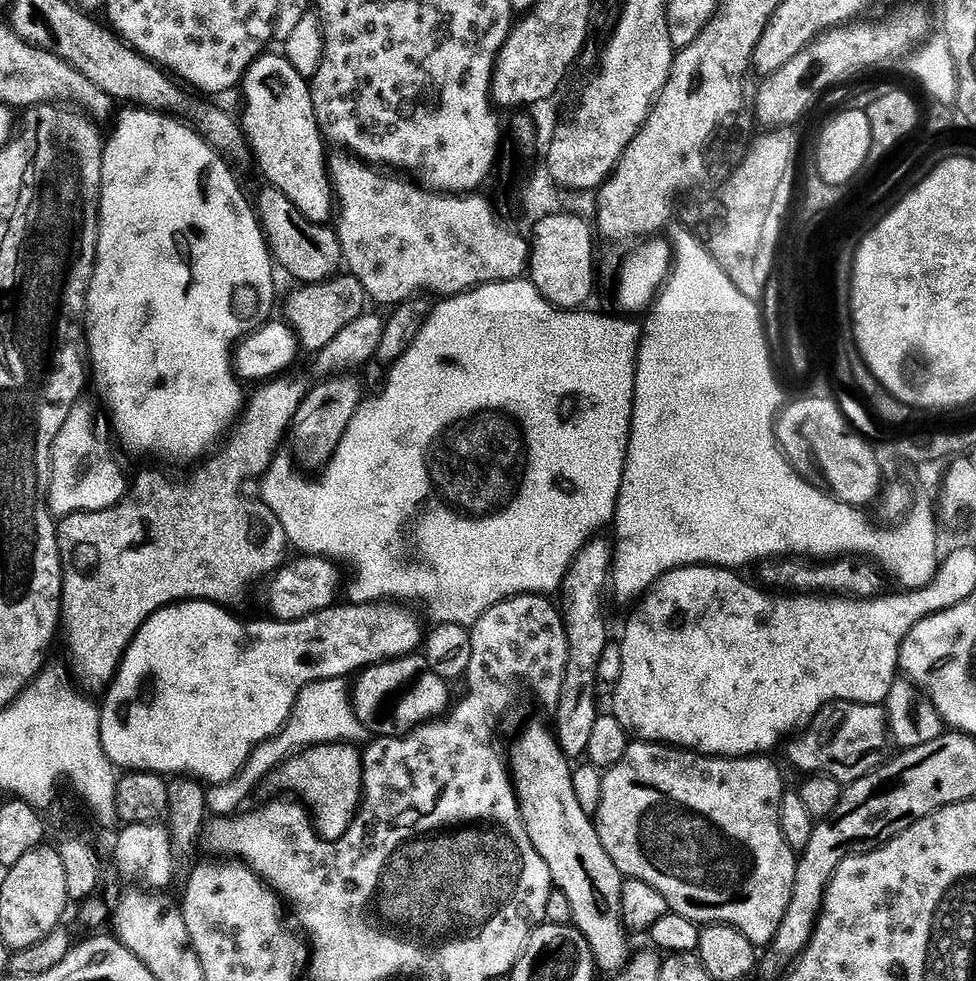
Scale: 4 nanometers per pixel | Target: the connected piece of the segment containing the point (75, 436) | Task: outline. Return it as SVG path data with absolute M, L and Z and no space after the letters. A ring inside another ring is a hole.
M77 402L71 408L52 443L48 508L56 518L76 512L97 512L112 508L127 495L128 481L109 444L98 436L93 408L84 403Z

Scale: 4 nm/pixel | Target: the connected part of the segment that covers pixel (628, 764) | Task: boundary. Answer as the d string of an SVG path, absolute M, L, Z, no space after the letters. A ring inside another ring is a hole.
M632 742L624 755L603 773L600 808L594 823L603 839L611 845L612 861L618 866L620 875L629 880L641 880L646 886L654 886L662 898L666 898L669 909L697 926L728 924L739 930L754 946L771 945L779 932L779 924L790 906L791 892L794 890L797 853L786 842L780 829L780 799L784 797L786 785L780 777L780 768L764 754L754 756L703 756L700 752L690 752L687 748L677 748L670 744L655 742Z

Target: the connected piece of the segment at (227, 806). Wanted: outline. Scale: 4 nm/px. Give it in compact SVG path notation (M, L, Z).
M322 682L308 684L296 696L294 709L290 718L284 723L283 730L264 743L260 743L251 752L242 770L228 783L211 785L207 790L207 808L211 815L235 815L235 812L255 790L256 786L272 770L277 769L289 756L305 748L318 744L353 743L362 734L363 725L358 722L346 724L342 718L342 710L338 703L328 702L325 692L327 685Z

